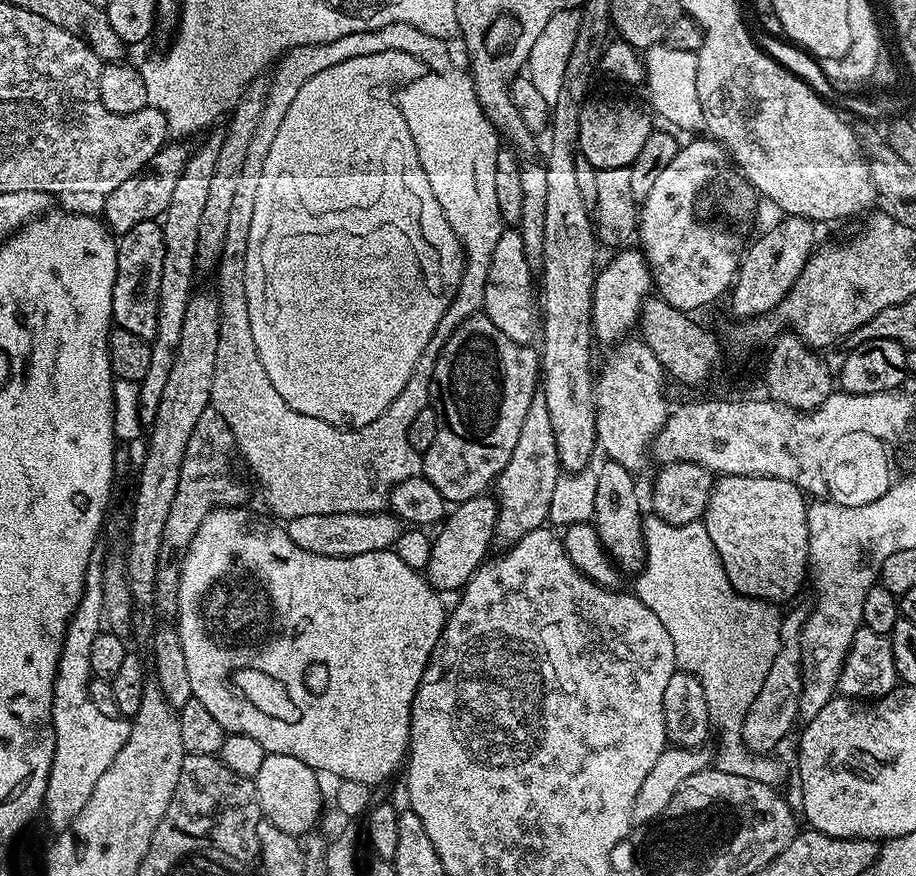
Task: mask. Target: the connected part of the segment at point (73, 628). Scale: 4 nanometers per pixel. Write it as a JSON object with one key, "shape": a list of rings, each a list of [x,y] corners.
{"shape":[[[100,552],[91,556],[86,568],[83,594],[64,635],[62,654],[55,676],[52,722],[55,754],[52,756],[48,786],[42,801],[42,810],[54,832],[64,831],[82,807],[90,800],[98,779],[106,772],[129,738],[131,723],[123,717],[109,718],[100,713],[89,696],[91,643],[104,626],[104,592],[106,559]]]}

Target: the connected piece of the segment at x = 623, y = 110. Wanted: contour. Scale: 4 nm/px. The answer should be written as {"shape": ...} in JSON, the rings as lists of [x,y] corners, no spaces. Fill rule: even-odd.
{"shape":[[[589,99],[580,115],[579,155],[584,156],[586,162],[590,162],[590,166],[598,170],[630,167],[634,158],[638,158],[646,138],[650,138],[654,130],[653,117],[645,112],[628,100]]]}

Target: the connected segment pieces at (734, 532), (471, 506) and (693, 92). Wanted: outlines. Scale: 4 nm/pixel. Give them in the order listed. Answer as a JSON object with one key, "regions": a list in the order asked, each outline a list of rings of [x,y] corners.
{"regions":[[[[720,476],[712,485],[710,502],[706,506],[702,517],[702,523],[706,526],[706,534],[710,542],[714,542],[714,550],[718,550],[718,558],[726,570],[726,578],[734,586],[736,592],[741,592],[744,596],[753,596],[755,600],[771,602],[773,605],[780,606],[783,600],[788,600],[800,587],[805,587],[806,577],[808,576],[808,527],[806,518],[808,517],[808,504],[806,503],[805,493],[800,491],[794,482],[786,482],[782,478],[773,476]]],[[[485,494],[475,496],[466,502],[455,505],[445,515],[442,523],[435,529],[431,537],[432,549],[430,550],[429,564],[426,569],[426,579],[433,588],[463,589],[481,564],[485,563],[489,555],[488,547],[494,544],[498,510],[496,509],[495,495]]],[[[658,43],[652,48],[643,49],[646,89],[652,99],[651,111],[665,120],[665,125],[681,133],[696,134],[704,128],[702,102],[698,102],[698,58],[695,52],[674,50],[668,43]]]]}

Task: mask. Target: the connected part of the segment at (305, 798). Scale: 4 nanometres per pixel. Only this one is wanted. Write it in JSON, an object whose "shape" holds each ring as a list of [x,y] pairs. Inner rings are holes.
{"shape":[[[270,752],[265,755],[262,767],[258,770],[258,774],[254,779],[263,812],[263,819],[269,820],[274,826],[278,826],[278,830],[286,830],[286,834],[297,838],[303,837],[303,832],[310,831],[315,824],[317,827],[322,813],[322,805],[320,806],[321,777],[313,768],[306,766],[306,762],[298,762],[298,758],[290,758],[289,756]]]}

